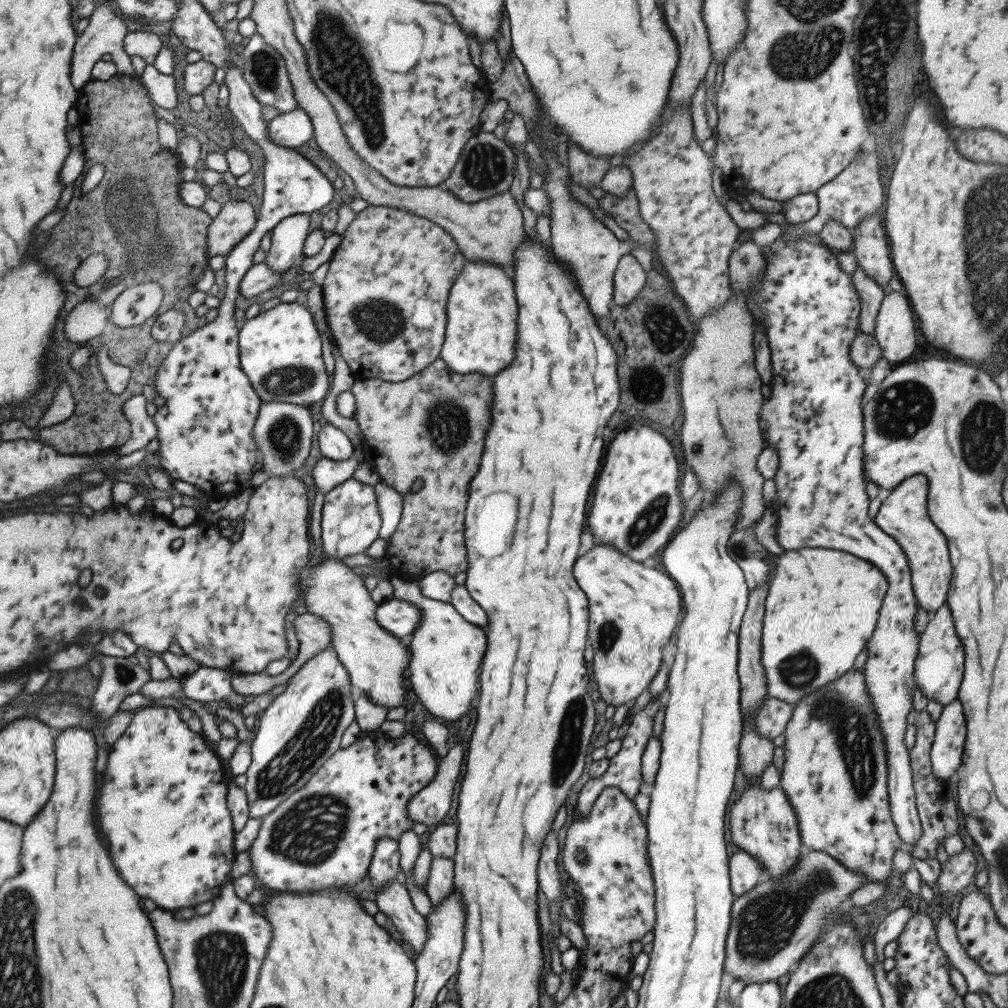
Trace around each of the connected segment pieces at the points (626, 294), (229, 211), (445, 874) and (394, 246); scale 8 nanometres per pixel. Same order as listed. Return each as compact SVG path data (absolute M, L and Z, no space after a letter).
M633 256L620 258L613 276L612 302L616 306L625 307L638 296L637 292L645 286L646 273Z
M227 201L215 218L211 218L206 233L206 256L227 255L255 226L253 206L246 201Z
M432 857L424 892L429 898L430 907L438 905L451 891L453 881L453 859Z
M368 204L363 210L354 214L353 220L349 222L349 226L345 230L346 232L341 235L341 243L330 257L329 269L320 286L328 334L333 338L333 345L337 348L341 358L347 363L350 376L354 381L378 379L385 382L401 382L410 378L413 374L420 372L440 356L440 348L441 344L443 344L445 332L445 322L447 322L447 317L445 317L448 300L447 294L449 294L451 284L455 282L457 276L460 276L464 268L464 257L461 255L455 242L451 239L451 236L443 228L437 226L428 218L414 215L411 211L405 211L405 209Z

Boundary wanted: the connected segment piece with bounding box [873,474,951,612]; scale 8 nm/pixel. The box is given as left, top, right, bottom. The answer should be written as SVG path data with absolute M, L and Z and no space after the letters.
M923 474L905 478L896 487L883 494L873 522L887 536L895 539L905 553L916 604L927 612L935 612L945 603L946 592L950 587L951 563L943 533L928 518L927 492L928 480Z

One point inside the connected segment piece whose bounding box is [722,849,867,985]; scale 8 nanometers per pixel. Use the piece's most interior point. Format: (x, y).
(771, 927)

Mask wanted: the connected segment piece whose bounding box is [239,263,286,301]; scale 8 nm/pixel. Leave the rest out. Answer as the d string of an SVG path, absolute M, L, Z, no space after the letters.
M263 263L252 265L240 280L239 300L246 301L264 290L269 290L271 286L275 286L283 278L285 273L286 271L274 272Z

